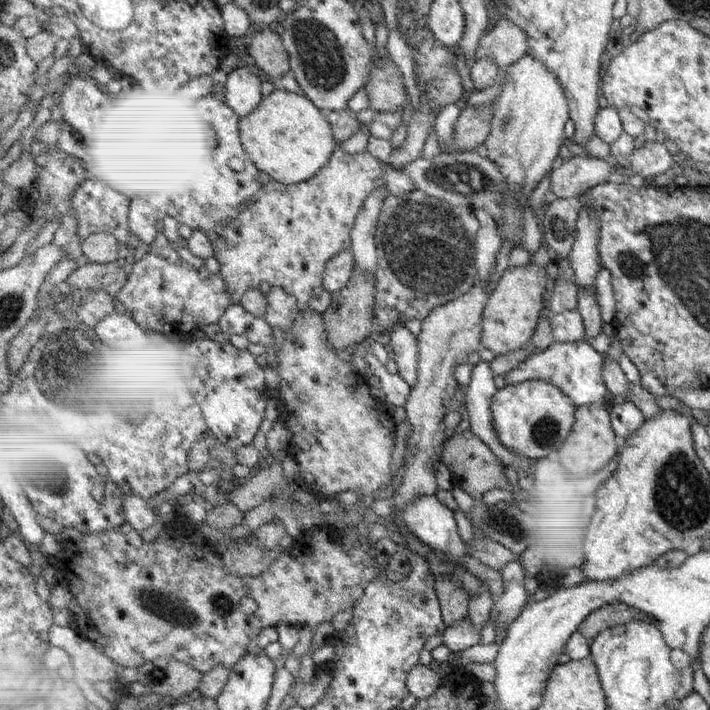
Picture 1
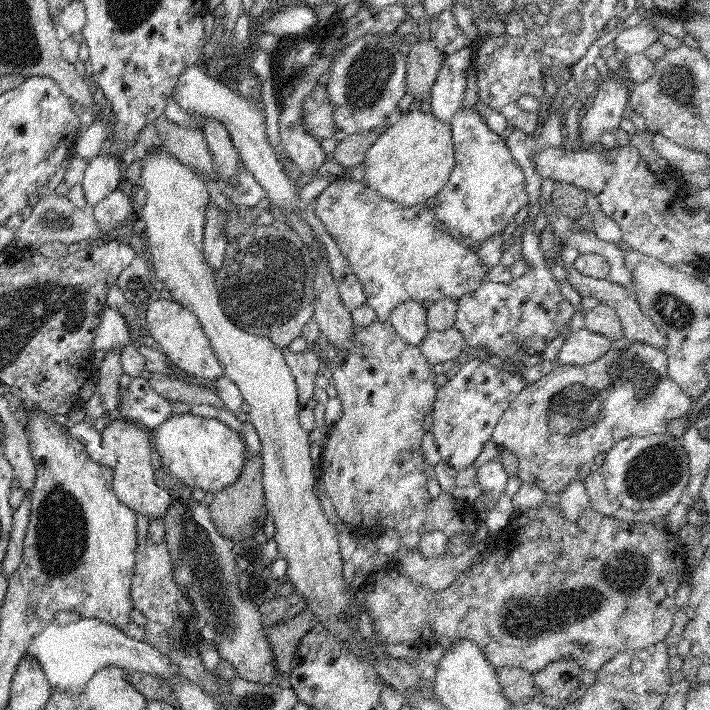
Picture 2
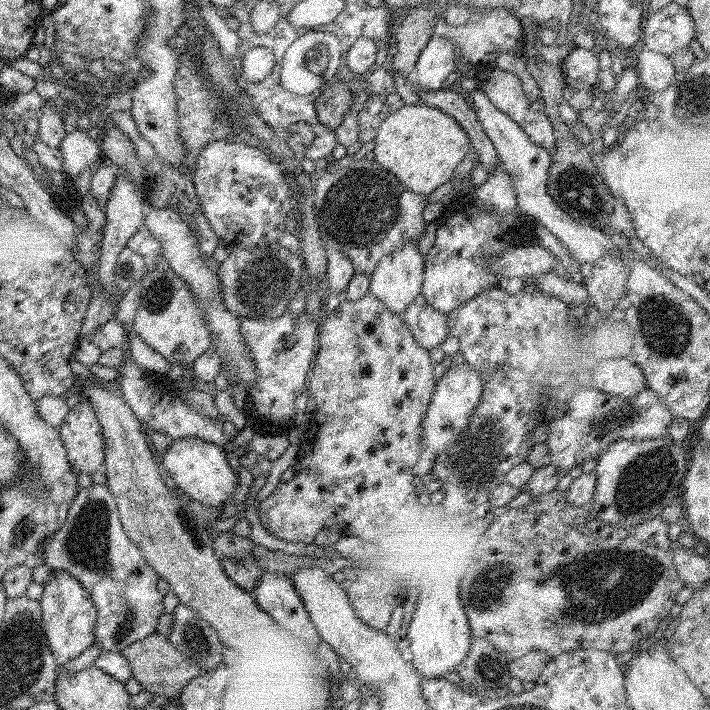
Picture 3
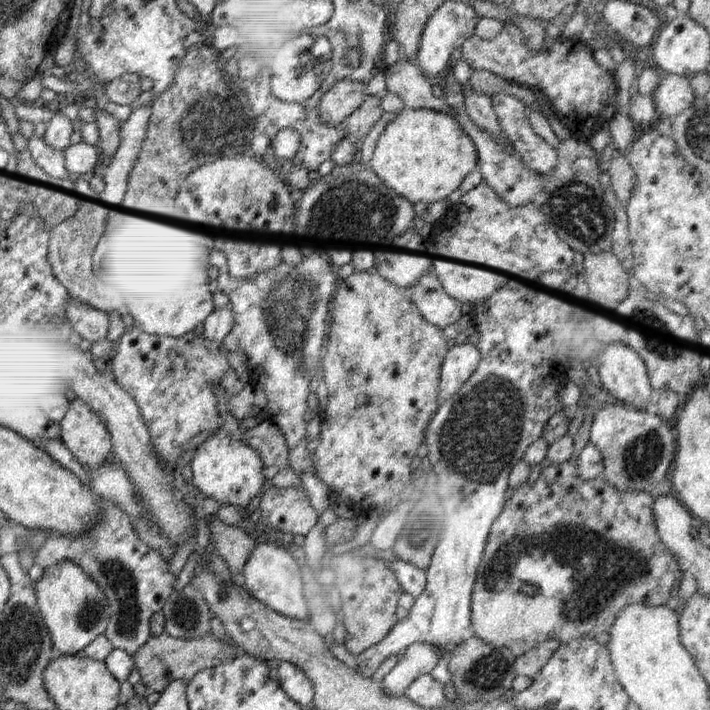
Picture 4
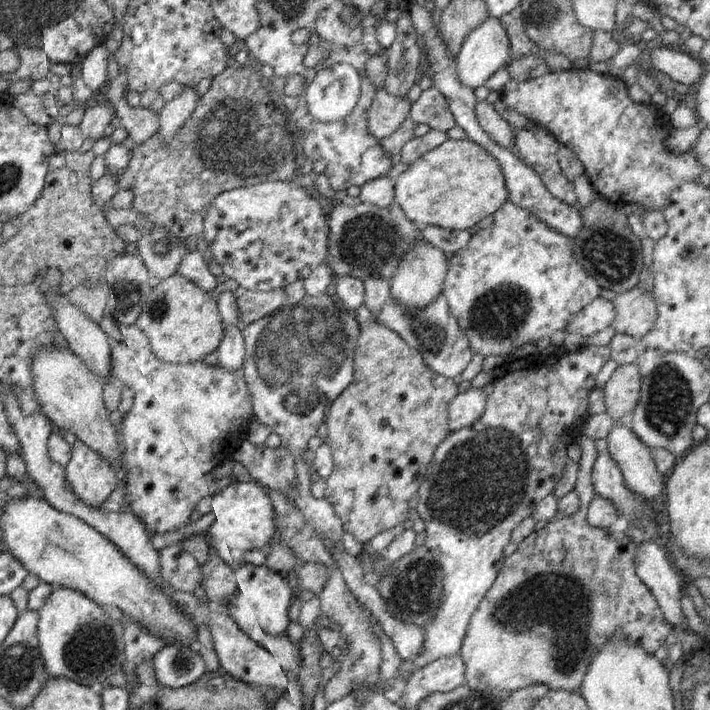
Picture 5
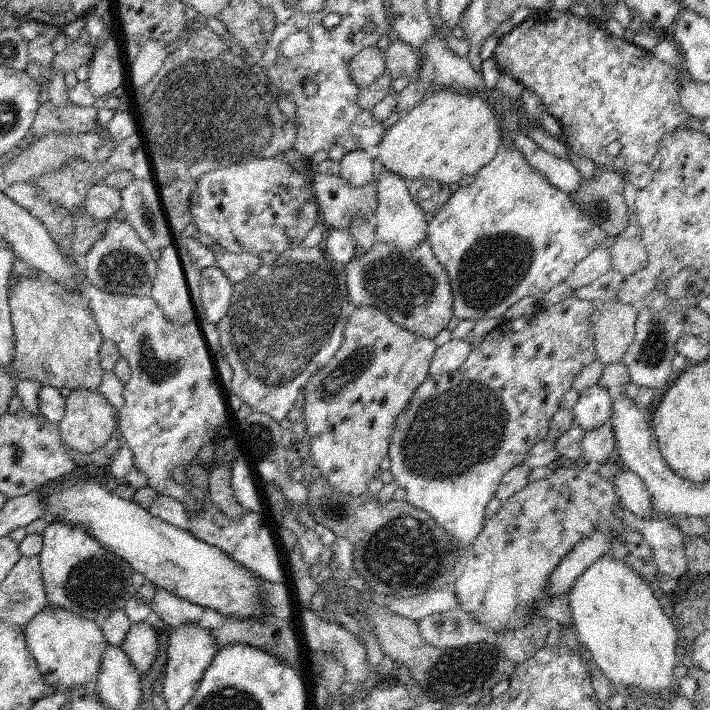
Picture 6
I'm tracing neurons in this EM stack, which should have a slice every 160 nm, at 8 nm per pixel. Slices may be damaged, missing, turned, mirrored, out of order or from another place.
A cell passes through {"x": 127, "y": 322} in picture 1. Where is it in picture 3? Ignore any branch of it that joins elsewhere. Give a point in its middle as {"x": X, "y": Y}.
{"x": 619, "y": 377}

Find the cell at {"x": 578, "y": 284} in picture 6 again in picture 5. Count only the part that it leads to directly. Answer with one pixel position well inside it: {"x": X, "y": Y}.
{"x": 599, "y": 316}

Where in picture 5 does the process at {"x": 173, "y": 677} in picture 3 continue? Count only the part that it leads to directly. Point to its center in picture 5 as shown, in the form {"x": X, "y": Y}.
{"x": 217, "y": 696}

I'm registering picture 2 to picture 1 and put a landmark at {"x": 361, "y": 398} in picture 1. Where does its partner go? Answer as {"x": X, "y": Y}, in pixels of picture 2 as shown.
{"x": 344, "y": 426}

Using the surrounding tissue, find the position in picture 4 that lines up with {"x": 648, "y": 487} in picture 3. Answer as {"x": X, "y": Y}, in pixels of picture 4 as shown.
{"x": 642, "y": 473}

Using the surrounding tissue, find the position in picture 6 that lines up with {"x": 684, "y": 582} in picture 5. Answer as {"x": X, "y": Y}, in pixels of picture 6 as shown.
{"x": 681, "y": 521}

